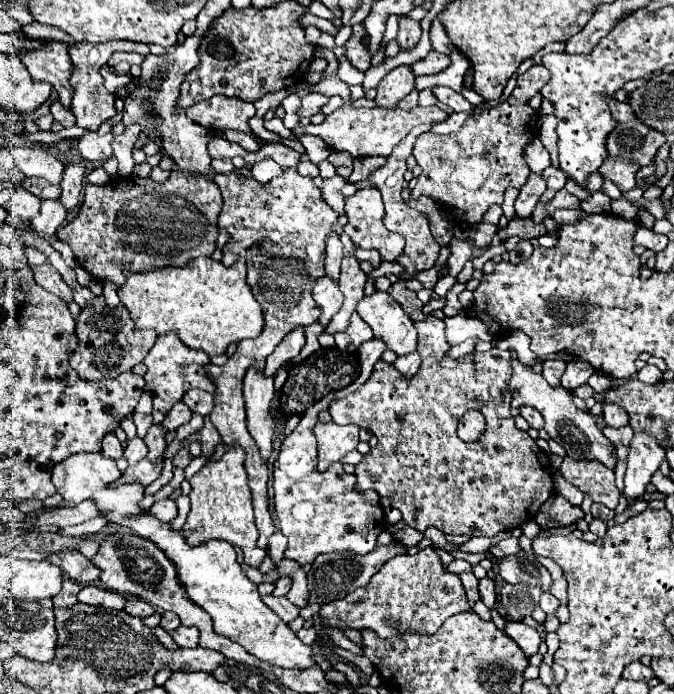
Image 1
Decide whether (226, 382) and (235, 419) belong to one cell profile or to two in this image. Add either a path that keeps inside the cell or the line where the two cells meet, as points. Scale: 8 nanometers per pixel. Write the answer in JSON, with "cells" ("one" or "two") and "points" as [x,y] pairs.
{"cells":"one","points":[[234,413]]}

